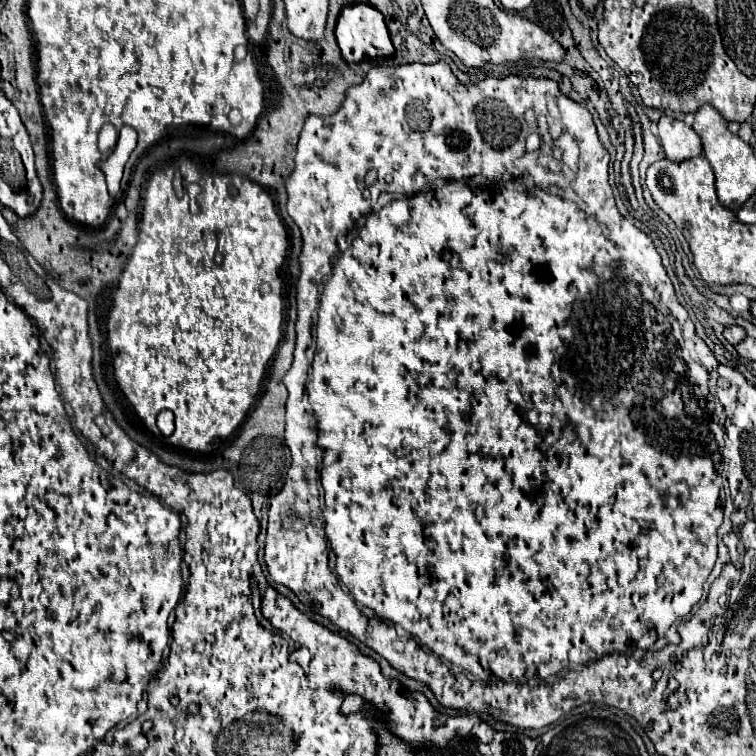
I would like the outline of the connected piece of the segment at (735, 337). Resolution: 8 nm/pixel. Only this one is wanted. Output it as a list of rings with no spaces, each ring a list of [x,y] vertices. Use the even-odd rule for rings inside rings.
[[[728,326],[726,330],[724,330],[724,338],[730,342],[730,344],[738,344],[738,342],[742,342],[744,338],[746,338],[746,330],[744,328],[740,328],[740,326]]]

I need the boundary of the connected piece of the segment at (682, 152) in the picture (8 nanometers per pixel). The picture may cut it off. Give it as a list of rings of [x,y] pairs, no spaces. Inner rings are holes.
[[[664,114],[658,122],[658,130],[660,130],[660,140],[666,152],[666,158],[686,160],[702,154],[700,136],[696,136],[696,132],[686,122]]]

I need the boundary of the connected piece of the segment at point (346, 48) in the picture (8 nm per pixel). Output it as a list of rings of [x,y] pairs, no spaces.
[[[354,4],[354,6],[346,6],[342,10],[338,24],[336,24],[336,40],[338,40],[338,46],[342,50],[342,58],[348,64],[358,64],[362,60],[376,60],[376,58],[394,56],[394,44],[390,40],[384,16],[368,4]]]

